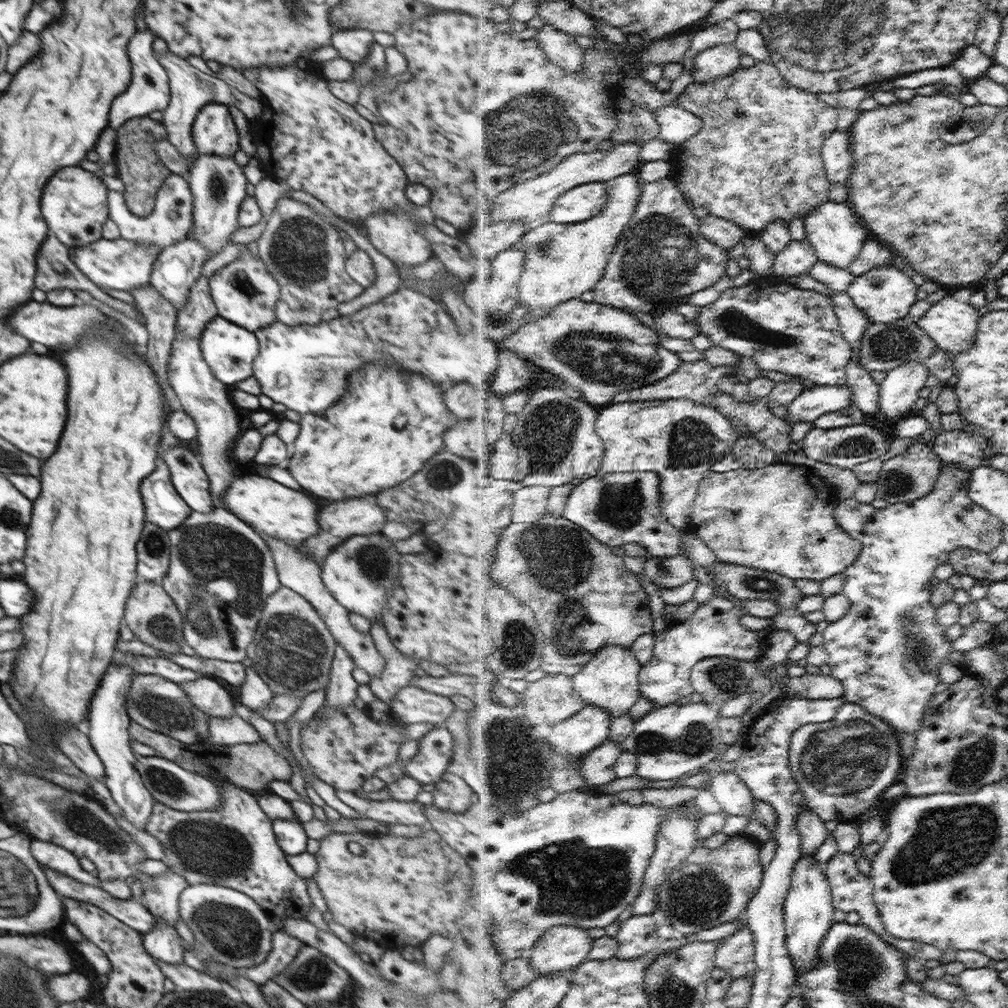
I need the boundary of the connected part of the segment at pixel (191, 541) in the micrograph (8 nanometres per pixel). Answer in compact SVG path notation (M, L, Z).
M219 507L207 514L192 511L181 526L168 534L171 547L169 569L160 583L182 616L184 641L199 657L242 662L247 657L247 646L256 634L266 599L281 587L268 546L244 521Z

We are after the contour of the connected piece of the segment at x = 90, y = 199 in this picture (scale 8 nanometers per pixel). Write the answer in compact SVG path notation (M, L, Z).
M79 165L57 169L48 179L42 198L42 216L52 234L67 247L83 247L102 238L102 225L109 218L108 188L101 177L82 169Z

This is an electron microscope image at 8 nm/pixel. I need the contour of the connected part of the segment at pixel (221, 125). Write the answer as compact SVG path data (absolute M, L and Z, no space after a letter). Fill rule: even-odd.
M208 103L200 109L192 124L193 142L198 154L233 157L239 148L239 136L229 105Z

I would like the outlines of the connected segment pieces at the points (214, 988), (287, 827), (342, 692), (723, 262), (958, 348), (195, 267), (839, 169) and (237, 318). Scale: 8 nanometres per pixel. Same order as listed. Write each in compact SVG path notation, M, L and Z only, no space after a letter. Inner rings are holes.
M154 959L154 963L164 974L164 977L174 983L176 988L182 991L202 991L222 993L221 982L205 973L198 972L182 962L178 965L170 965L166 962Z
M274 819L272 821L273 832L278 846L286 855L295 855L307 850L307 831L305 825L298 823L296 819Z
M335 644L335 655L331 662L330 683L325 689L324 708L344 708L344 706L352 706L356 700L356 689L359 684L352 677L354 670L354 660L350 658L350 654Z
M669 176L663 181L645 183L638 212L628 232L620 238L607 273L594 290L594 300L653 314L717 284L726 276L729 260L728 251L704 234L701 219L694 214L676 180Z
M949 294L932 304L919 323L935 339L936 346L954 358L974 345L978 318L980 314L970 302L960 302Z
M189 237L182 239L161 250L160 256L154 262L149 285L154 287L162 298L170 301L170 305L174 305L176 310L184 308L190 289L201 276L202 267L208 259L208 247L204 243Z
M838 129L832 134L825 143L823 156L833 183L847 183L851 180L856 166L851 131Z
M244 244L239 257L217 270L209 279L210 294L218 316L255 334L259 328L271 325L276 320L273 306L280 300L280 287L271 275L264 261L257 259Z

